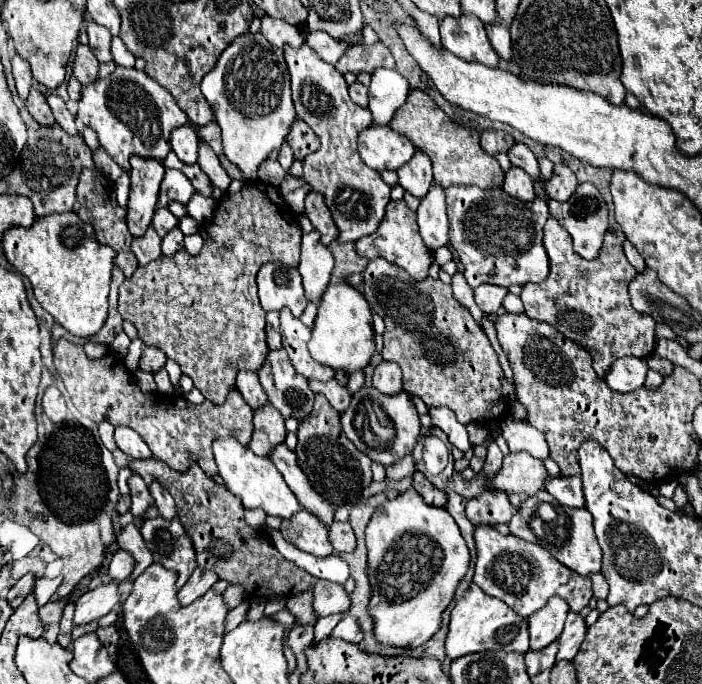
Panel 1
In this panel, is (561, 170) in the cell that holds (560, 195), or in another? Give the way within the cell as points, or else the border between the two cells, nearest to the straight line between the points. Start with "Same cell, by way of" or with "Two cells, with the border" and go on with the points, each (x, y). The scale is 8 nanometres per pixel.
Same cell, by way of (569, 190)

